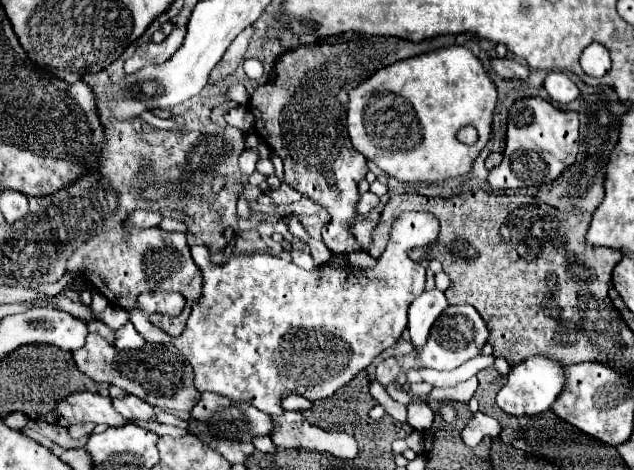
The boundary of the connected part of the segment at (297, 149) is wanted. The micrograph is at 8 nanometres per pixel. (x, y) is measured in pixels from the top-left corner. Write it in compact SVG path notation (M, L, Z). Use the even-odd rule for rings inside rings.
M467 34L435 36L415 44L401 38L369 36L349 44L299 46L279 58L273 80L255 88L249 102L255 116L255 134L283 158L285 182L331 214L331 222L323 228L323 242L333 254L347 256L361 250L357 238L351 234L351 224L357 216L357 184L369 170L365 156L351 146L347 136L349 90L389 64L435 48L463 44L465 40Z

